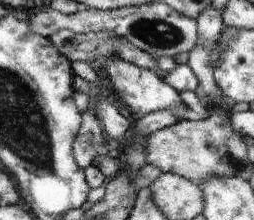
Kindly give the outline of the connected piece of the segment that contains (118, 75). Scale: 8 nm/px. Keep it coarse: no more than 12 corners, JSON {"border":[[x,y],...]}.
{"border":[[113,55],[103,64],[120,98],[141,115],[187,106],[155,71]]}

